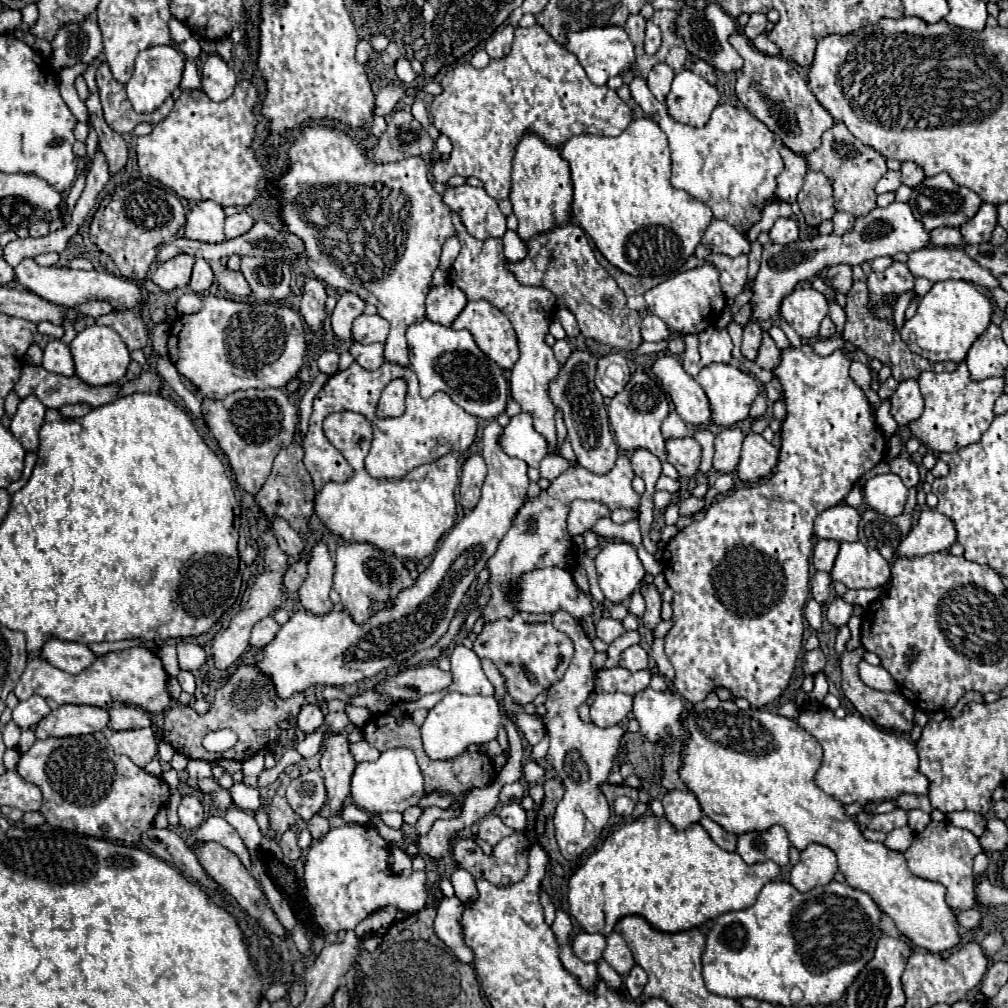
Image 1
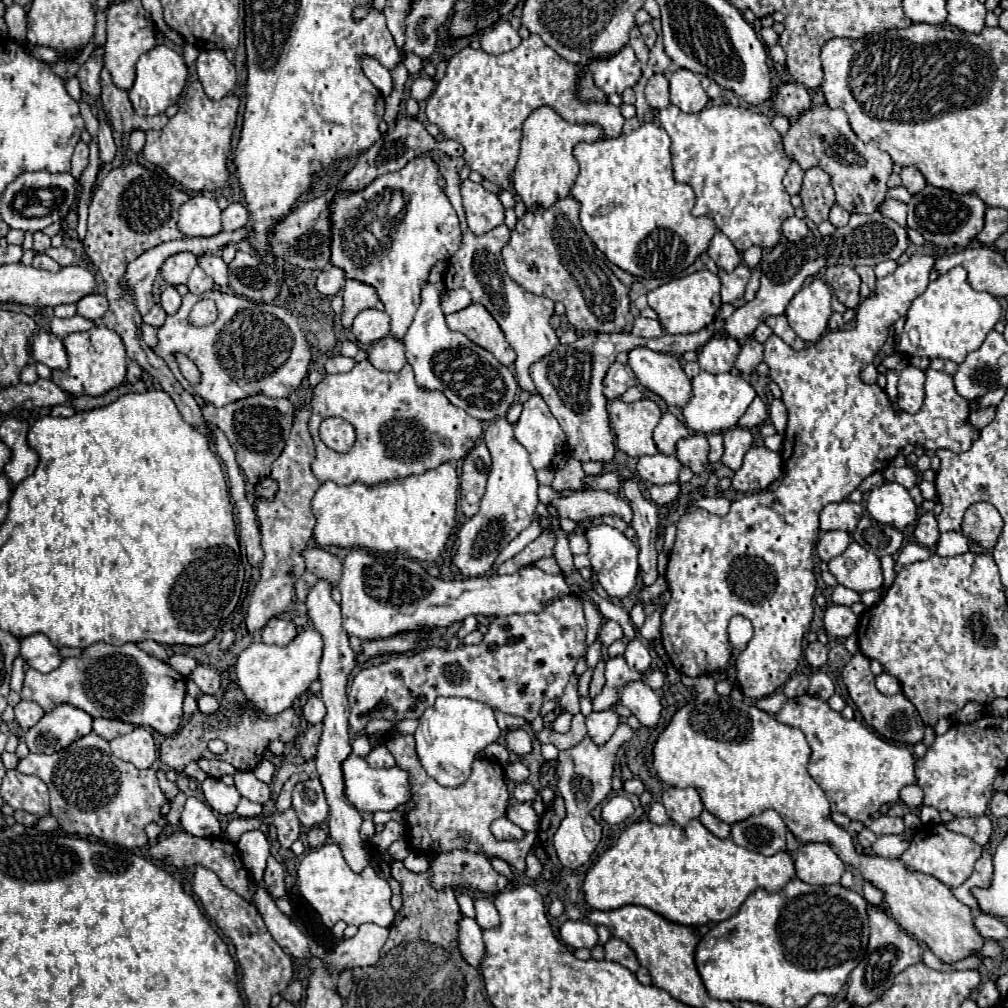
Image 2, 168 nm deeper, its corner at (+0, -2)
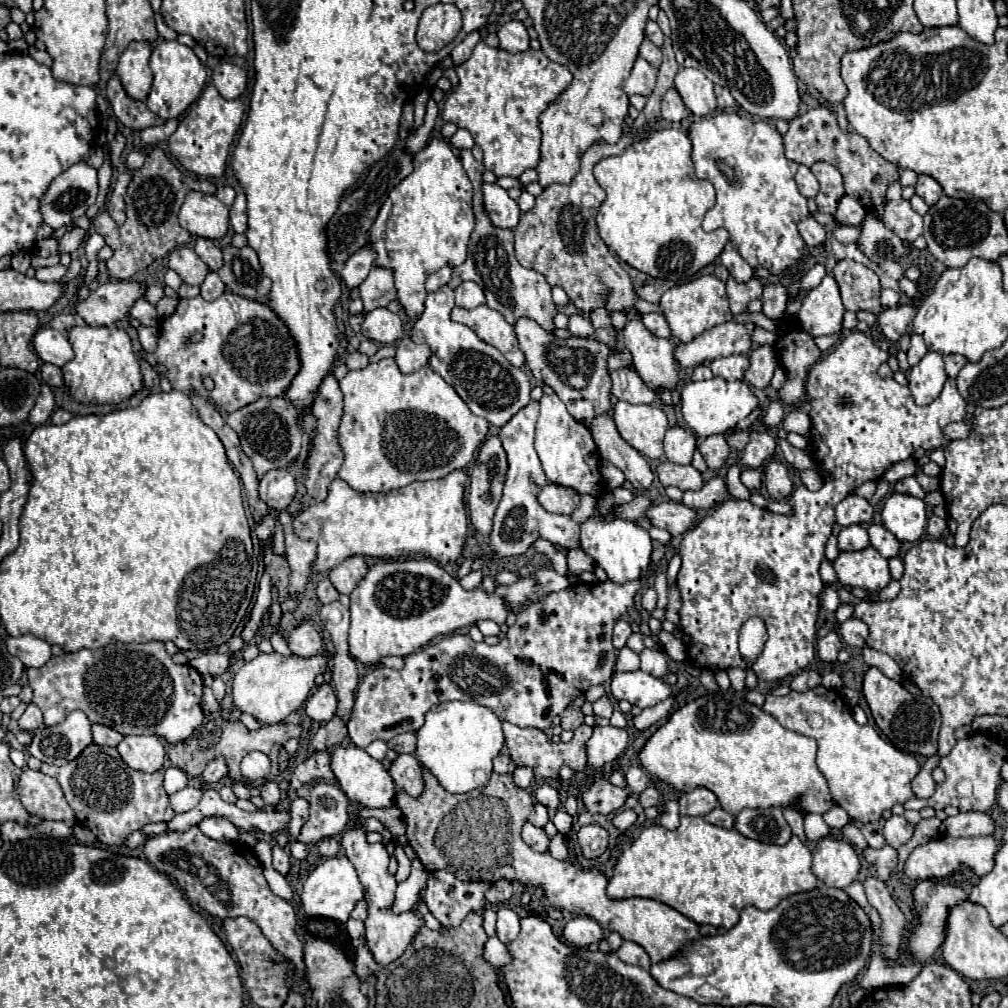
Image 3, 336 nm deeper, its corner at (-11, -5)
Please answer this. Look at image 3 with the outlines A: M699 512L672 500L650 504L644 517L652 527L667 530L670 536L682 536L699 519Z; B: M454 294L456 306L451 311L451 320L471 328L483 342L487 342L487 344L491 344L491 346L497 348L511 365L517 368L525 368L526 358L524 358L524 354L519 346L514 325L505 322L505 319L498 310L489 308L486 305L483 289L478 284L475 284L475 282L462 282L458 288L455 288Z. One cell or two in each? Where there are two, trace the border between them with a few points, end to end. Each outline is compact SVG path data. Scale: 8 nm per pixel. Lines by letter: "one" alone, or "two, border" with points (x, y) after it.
A: one
B: two, border (485, 304), (477, 305), (471, 309), (456, 306)

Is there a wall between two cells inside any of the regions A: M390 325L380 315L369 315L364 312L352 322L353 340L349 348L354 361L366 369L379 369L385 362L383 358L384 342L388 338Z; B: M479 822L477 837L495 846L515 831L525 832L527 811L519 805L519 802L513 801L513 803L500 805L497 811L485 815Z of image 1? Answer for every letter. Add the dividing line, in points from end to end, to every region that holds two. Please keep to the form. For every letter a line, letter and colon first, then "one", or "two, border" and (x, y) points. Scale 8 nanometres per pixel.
A: two, border (352, 340), (357, 340), (364, 344), (371, 342), (383, 343)
B: two, border (496, 811), (497, 816), (514, 831)

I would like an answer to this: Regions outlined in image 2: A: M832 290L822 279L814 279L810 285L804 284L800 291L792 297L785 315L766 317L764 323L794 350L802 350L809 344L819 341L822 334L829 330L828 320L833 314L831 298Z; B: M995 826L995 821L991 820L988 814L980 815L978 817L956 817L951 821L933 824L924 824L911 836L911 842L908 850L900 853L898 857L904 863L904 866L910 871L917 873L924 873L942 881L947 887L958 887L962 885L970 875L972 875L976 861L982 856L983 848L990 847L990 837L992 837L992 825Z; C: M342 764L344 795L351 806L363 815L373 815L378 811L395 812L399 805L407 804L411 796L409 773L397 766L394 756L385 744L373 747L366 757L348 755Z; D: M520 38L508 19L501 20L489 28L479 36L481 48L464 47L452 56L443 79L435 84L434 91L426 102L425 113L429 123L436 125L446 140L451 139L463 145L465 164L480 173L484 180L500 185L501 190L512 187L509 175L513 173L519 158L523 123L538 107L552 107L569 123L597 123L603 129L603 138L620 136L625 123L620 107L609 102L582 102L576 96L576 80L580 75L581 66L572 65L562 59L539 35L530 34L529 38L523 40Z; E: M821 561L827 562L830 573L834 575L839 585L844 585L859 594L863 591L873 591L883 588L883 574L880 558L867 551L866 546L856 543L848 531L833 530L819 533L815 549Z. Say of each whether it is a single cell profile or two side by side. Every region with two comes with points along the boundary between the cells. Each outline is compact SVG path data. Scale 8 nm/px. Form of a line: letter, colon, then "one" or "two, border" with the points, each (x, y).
A: two, border (785, 315), (789, 326), (808, 344)
B: two, border (943, 822), (949, 830), (966, 834), (983, 847)
C: two, border (363, 758), (376, 768), (396, 766)
D: two, border (522, 41), (514, 48), (499, 54), (488, 53), (480, 48)
E: two, border (852, 539), (842, 552), (833, 556), (827, 562)

